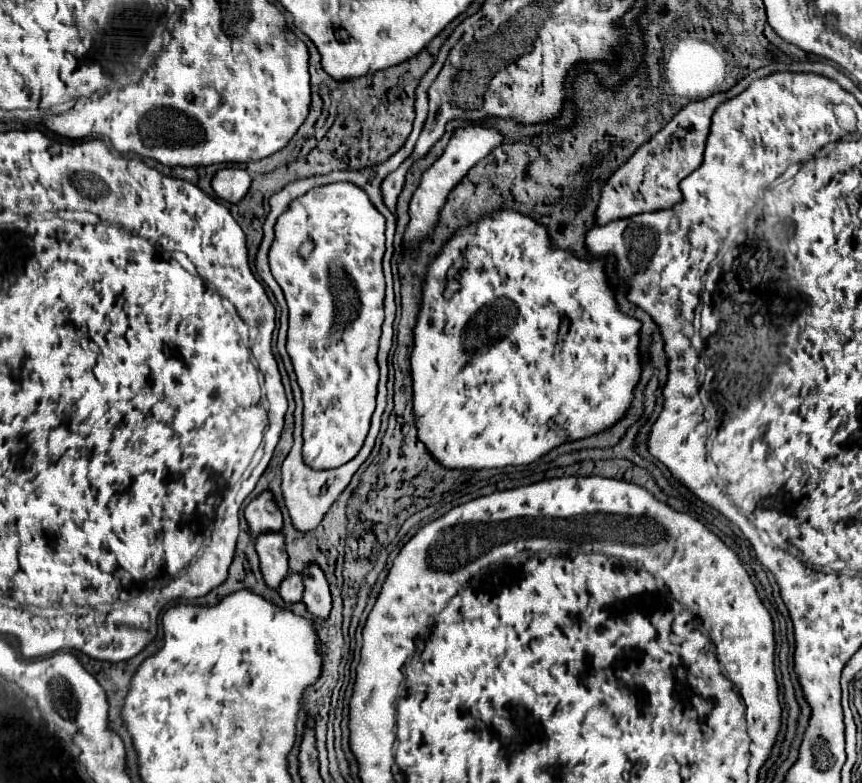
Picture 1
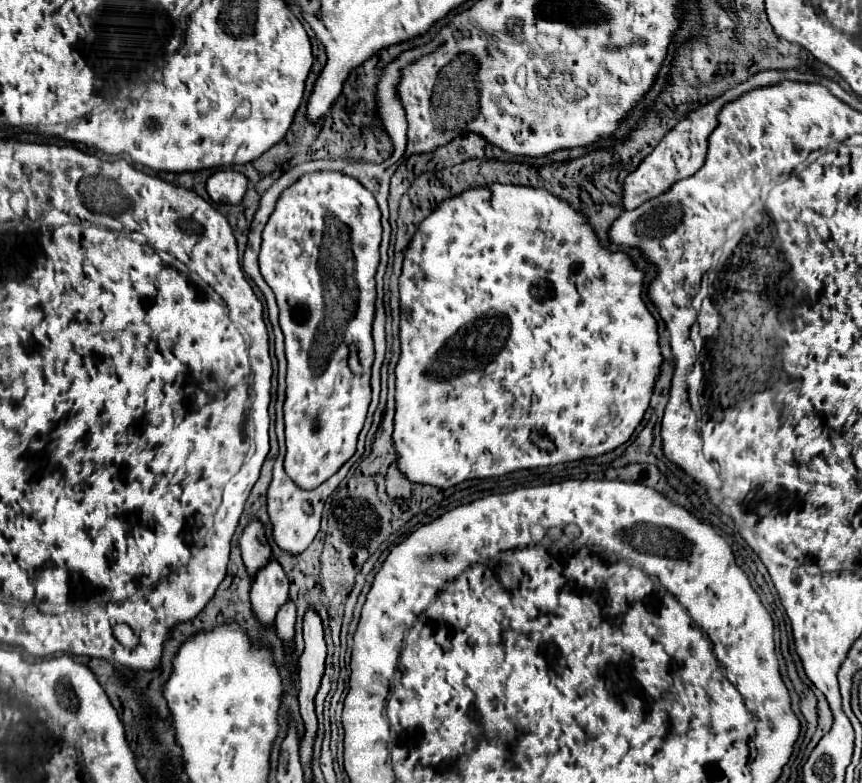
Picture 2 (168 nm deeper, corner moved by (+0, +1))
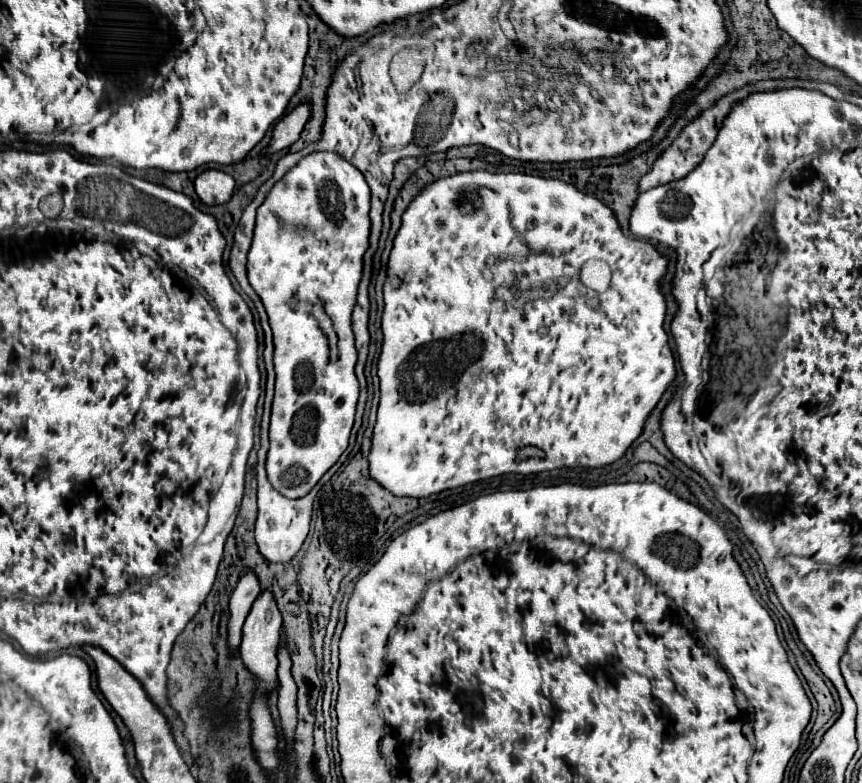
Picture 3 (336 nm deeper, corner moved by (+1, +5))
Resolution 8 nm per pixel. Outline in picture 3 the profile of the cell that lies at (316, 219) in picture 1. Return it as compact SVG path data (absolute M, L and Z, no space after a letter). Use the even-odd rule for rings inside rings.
M316 151L300 159L268 193L266 201L258 209L254 239L248 251L248 283L260 295L274 337L274 399L270 415L270 447L266 453L266 477L270 485L288 499L306 495L320 477L340 459L348 447L350 429L354 425L356 401L358 401L358 379L354 375L356 349L350 327L350 313L356 301L358 283L362 277L362 257L368 249L370 235L370 189L364 175L346 163L338 153ZM322 299L324 311L334 323L338 333L338 367L328 371L322 365L322 353L326 337L322 335L316 319L312 317L312 305Z

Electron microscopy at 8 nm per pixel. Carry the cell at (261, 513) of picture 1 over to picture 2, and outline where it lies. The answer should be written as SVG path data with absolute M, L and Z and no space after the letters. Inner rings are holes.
M251 519L239 539L239 545L247 573L253 577L257 569L261 569L271 557L271 545L267 543L265 525L259 519Z

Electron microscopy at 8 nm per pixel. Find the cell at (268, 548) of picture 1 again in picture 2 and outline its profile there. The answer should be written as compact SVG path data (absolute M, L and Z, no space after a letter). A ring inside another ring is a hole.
M271 557L259 573L255 573L255 581L251 587L251 605L257 615L257 619L265 625L271 625L275 621L277 609L287 601L289 597L289 579L281 567L281 563Z

